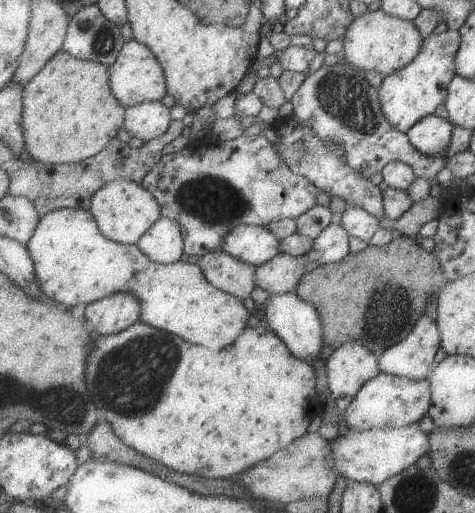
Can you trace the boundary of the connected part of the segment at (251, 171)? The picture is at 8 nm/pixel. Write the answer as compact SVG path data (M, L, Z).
M262 134L259 135L244 135L238 139L221 141L217 138L202 139L189 141L188 145L180 152L164 155L162 159L154 166L154 169L145 175L142 185L156 197L158 203L161 203L163 217L173 219L180 223L181 230L185 236L185 253L186 256L197 255L204 256L211 251L223 251L222 243L226 239L226 235L230 235L230 231L234 227L240 227L240 225L251 226L270 226L270 223L278 222L282 219L296 219L298 220L306 211L309 211L312 207L319 205L318 195L320 190L316 188L316 185L310 183L310 179L306 179L304 175L298 175L292 171L292 167L280 157L278 149L274 143L270 143L266 137Z

